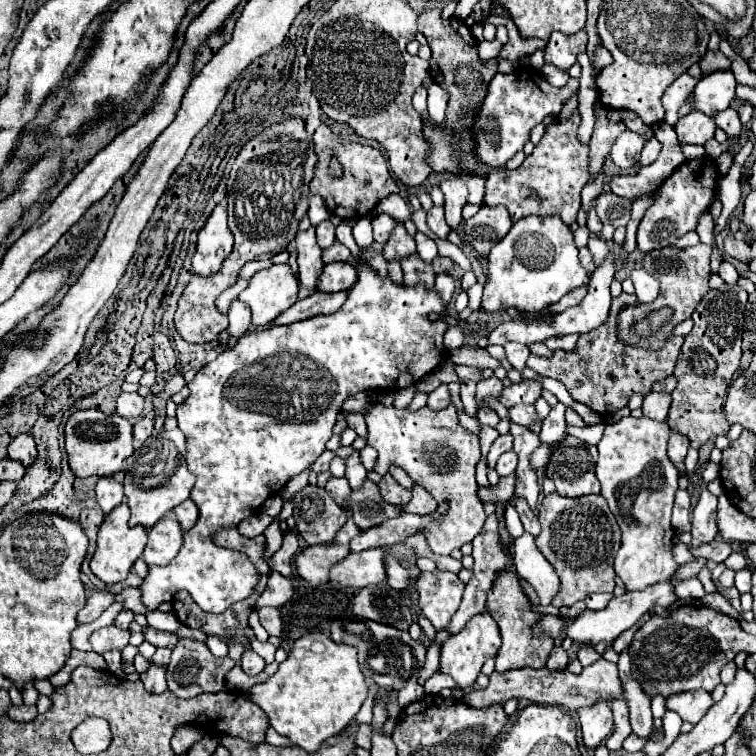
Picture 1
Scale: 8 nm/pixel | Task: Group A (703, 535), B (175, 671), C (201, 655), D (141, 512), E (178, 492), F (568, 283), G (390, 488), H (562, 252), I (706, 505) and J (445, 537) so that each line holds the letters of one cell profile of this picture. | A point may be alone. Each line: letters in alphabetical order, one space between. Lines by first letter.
A I
B C
D E
F H
G
J

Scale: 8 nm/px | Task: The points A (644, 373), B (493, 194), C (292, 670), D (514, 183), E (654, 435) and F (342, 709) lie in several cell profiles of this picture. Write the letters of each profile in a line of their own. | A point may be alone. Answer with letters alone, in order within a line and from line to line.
A
B D
C F
E

